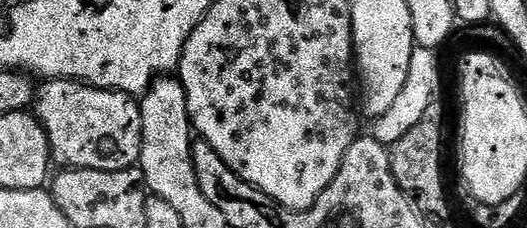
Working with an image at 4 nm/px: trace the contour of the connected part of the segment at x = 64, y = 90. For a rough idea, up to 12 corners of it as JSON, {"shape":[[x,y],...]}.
{"shape":[[44,79],[33,114],[51,159],[125,170],[141,154],[140,101]]}

